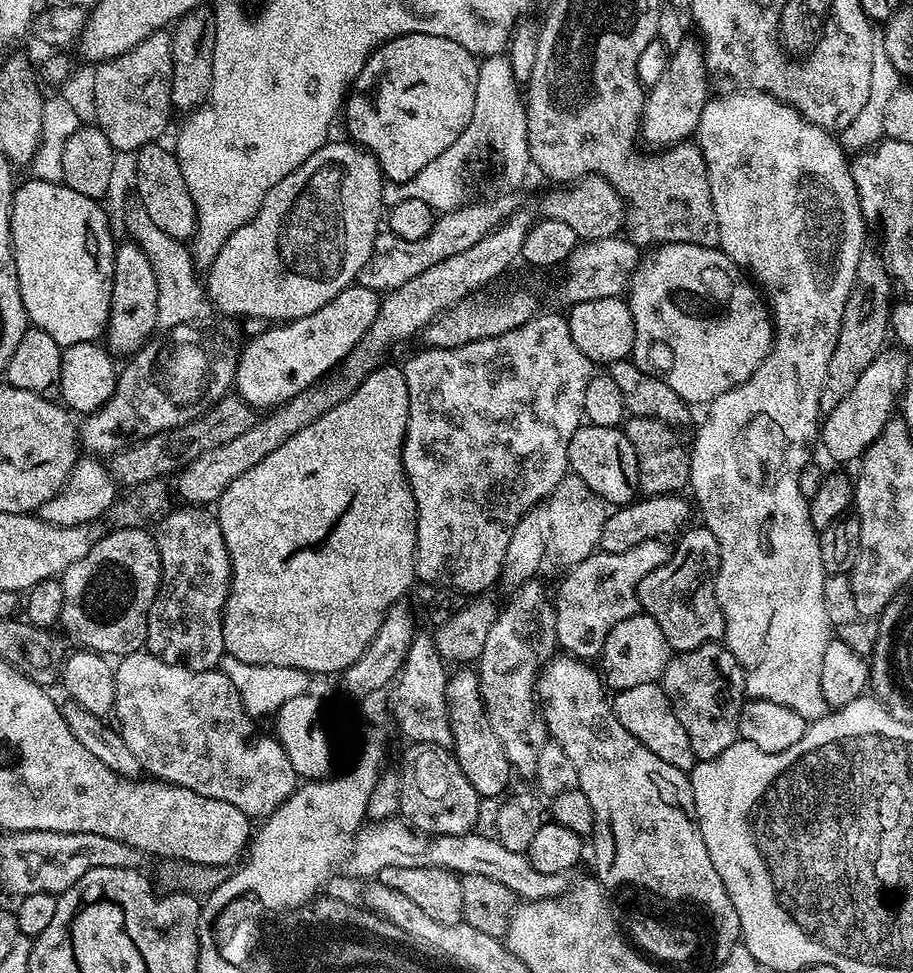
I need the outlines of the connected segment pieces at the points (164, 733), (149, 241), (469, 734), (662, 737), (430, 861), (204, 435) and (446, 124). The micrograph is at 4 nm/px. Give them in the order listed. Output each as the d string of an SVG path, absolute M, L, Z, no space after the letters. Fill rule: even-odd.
M141 650L132 652L130 655L123 657L115 665L116 681L114 682L114 694L116 695L116 706L114 711L114 719L116 718L120 737L126 742L126 746L130 746L130 750L134 754L134 758L138 758L141 769L149 777L162 780L165 784L177 784L186 790L194 790L194 794L202 794L206 798L218 798L222 802L230 802L230 806L238 806L238 810L242 810L242 814L246 814L249 818L266 818L274 810L278 810L278 806L282 806L292 792L298 786L298 777L294 766L290 766L290 758L286 758L286 750L276 739L275 735L263 732L259 728L257 721L244 709L242 698L238 694L238 690L234 690L234 686L230 682L230 678L226 678L226 674L219 670L210 672L195 672L189 668L183 668L177 664L170 662L162 662L153 652Z
M132 202L128 213L124 216L124 224L128 227L131 243L136 244L150 258L150 266L154 266L154 278L158 278L158 325L161 329L174 330L179 324L195 325L196 320L204 320L213 315L214 308L210 303L205 285L196 277L198 271L189 245L183 240L170 238L170 234L162 234L158 226L154 226L150 214L139 202Z
M457 667L448 677L446 698L452 727L451 751L458 766L462 766L462 774L466 774L470 786L474 786L481 797L503 797L509 791L508 783L514 780L514 773L506 758L506 750L502 750L502 741L498 734L494 734L494 726L490 726L490 718L480 693L479 675L471 667Z
M659 683L621 688L611 697L611 701L618 722L622 722L622 726L626 726L626 730L630 730L630 734L646 746L646 750L658 754L662 762L670 762L670 766L678 766L678 770L691 773L698 761L694 750L690 750L690 738L686 738L686 730L682 722L678 722L672 703Z
M388 818L373 824L376 824L373 828L368 826L363 829L362 835L352 846L352 854L346 865L346 872L352 876L376 878L390 866L444 868L460 876L484 874L486 878L506 886L524 902L552 900L567 892L570 887L569 873L542 874L540 870L534 870L525 853L506 850L506 846L502 846L499 840L480 837L474 831L467 832L465 836L429 836L417 832L411 824L400 818Z
M239 394L223 396L218 403L201 411L198 419L121 448L110 460L112 476L116 479L117 485L124 487L125 484L125 489L128 490L139 488L140 485L148 484L152 480L168 478L168 475L171 477L190 462L194 462L194 458L202 458L206 450L226 446L226 442L246 434L246 430L250 430L254 423L252 412L254 412L253 405L243 396Z
M405 34L393 36L379 47L368 55L355 84L347 93L342 124L344 120L352 135L349 137L355 143L375 156L385 181L401 184L430 166L442 150L450 150L450 146L454 146L458 134L466 130L474 114L474 98L482 87L482 80L480 68L476 65L479 64L477 57L458 46L458 42L450 42L450 38L438 38L434 34Z

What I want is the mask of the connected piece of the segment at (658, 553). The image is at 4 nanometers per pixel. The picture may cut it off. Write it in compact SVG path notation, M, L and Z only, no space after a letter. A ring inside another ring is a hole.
M651 540L630 546L622 554L597 550L590 558L567 569L568 577L554 592L556 642L567 655L585 662L595 661L595 656L603 657L610 630L641 611L636 591L650 570L658 570L658 566L668 561L670 548L666 545L664 540Z

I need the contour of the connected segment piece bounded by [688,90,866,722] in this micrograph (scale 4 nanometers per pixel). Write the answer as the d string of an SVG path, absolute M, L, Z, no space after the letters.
M755 90L736 91L740 92L732 92L729 96L720 96L717 100L716 97L709 99L708 105L702 110L702 118L696 127L694 140L695 143L700 145L700 149L704 155L704 161L706 162L708 177L710 178L710 198L714 202L714 214L718 214L718 234L720 235L718 247L720 251L725 252L727 256L736 263L737 268L744 269L745 273L747 273L747 275L751 277L751 279L762 289L762 295L766 301L767 307L770 309L772 327L774 329L774 339L772 341L770 354L758 366L758 370L754 370L752 372L751 378L746 382L742 382L738 386L731 388L731 390L726 394L722 394L718 398L714 398L707 405L706 411L708 411L708 413L705 414L704 421L701 422L700 429L696 432L696 441L691 441L690 444L690 455L692 457L692 461L690 462L690 478L688 479L688 482L690 485L690 492L693 492L693 494L696 495L697 501L695 500L695 503L698 505L699 515L700 512L704 515L704 520L702 520L703 527L709 528L709 530L714 534L714 538L718 538L718 546L720 547L720 569L716 572L716 597L718 598L718 606L724 615L724 635L722 640L723 643L728 645L729 650L734 654L734 658L742 666L742 670L744 671L745 693L747 693L747 695L753 700L769 700L770 702L778 702L778 706L790 706L790 710L798 710L798 714L802 714L802 718L804 720L811 722L828 715L830 711L826 698L822 692L822 654L826 654L826 646L830 639L830 633L828 633L828 631L830 631L830 625L828 623L828 615L826 614L826 602L824 601L824 577L826 573L822 566L820 537L818 535L818 529L810 522L808 499L806 499L802 494L802 490L798 490L798 478L802 474L802 470L813 459L812 440L814 444L814 441L817 439L818 433L822 427L822 409L820 407L820 399L824 393L824 379L826 378L826 370L830 366L830 358L834 355L834 348L838 346L838 336L842 330L842 310L846 310L846 300L850 298L850 292L856 284L858 262L866 248L866 245L864 245L864 227L866 227L866 221L862 214L862 210L860 209L858 190L854 186L852 166L849 157L847 155L844 157L843 150L845 151L845 149L842 147L841 141L826 129L814 126L809 120L802 118L797 114L789 104L784 104L782 101L774 99L774 97L768 95L767 92L757 92Z

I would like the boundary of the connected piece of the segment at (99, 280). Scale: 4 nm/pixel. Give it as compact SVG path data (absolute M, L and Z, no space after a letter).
M28 180L12 193L10 234L22 306L31 327L50 334L61 349L80 342L99 341L108 326L117 241L112 240L108 216L100 207L97 201L86 198L86 194L78 194L78 190L52 180Z

